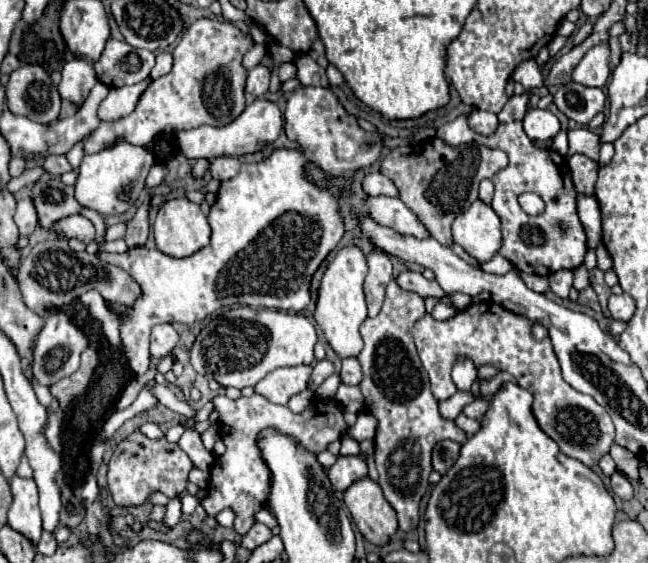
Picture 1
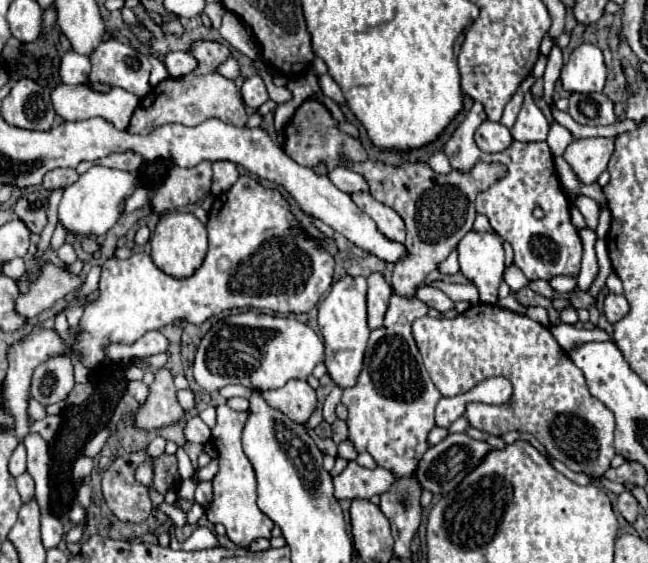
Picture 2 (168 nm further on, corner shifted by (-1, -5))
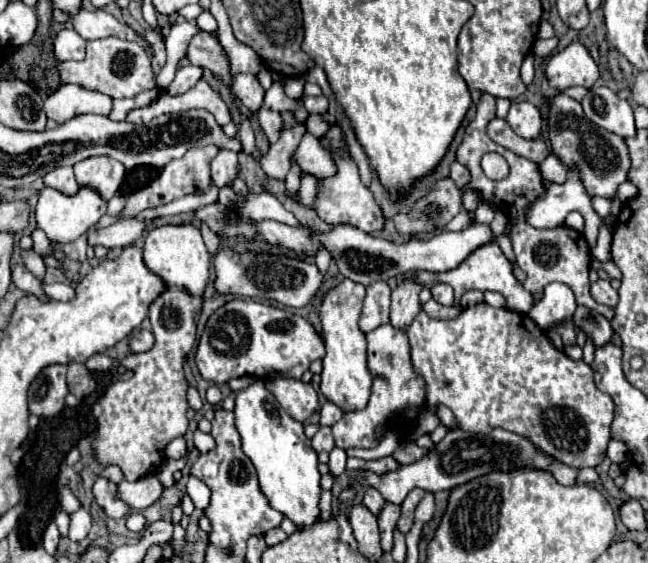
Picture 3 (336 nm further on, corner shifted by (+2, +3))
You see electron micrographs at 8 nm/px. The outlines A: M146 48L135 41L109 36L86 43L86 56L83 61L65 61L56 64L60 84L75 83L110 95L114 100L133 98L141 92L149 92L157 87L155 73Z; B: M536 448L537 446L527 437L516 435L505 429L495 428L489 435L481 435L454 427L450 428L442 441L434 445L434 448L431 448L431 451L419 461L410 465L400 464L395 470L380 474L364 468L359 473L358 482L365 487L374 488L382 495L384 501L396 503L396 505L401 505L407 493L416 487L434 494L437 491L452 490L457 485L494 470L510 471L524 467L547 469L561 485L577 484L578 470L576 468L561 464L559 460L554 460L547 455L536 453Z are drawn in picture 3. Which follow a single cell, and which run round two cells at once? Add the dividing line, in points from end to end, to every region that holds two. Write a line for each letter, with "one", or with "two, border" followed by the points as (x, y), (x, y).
A: one
B: one

